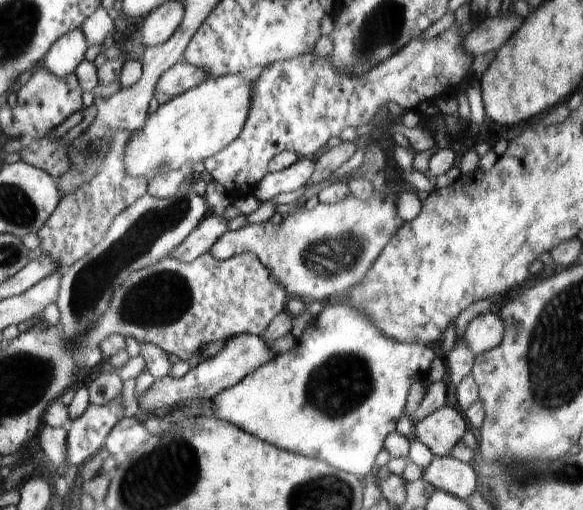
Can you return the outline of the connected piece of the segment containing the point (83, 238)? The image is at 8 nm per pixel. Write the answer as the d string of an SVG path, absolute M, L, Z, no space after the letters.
M123 131L111 138L109 152L104 156L105 161L99 173L76 190L73 197L72 194L63 196L58 209L47 219L46 225L37 231L40 245L36 253L51 259L59 270L68 269L94 250L103 241L113 220L146 195L147 179L131 178L123 164L124 150L131 135L132 132Z

